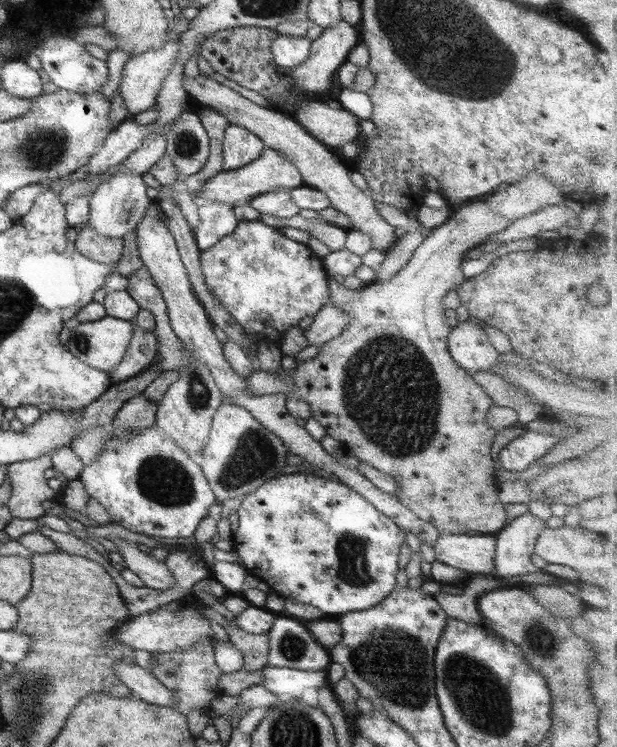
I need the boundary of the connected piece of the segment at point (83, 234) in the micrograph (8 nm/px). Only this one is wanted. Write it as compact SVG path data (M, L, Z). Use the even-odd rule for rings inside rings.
M88 224L77 234L74 245L80 254L104 265L114 265L114 262L117 263L122 258L122 252L124 252L122 238L100 235Z

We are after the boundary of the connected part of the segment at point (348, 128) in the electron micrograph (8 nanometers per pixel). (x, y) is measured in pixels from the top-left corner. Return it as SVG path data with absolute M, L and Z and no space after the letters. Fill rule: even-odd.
M308 98L290 115L326 147L340 147L363 138L360 127L362 118L356 118L342 107L331 108L324 100Z

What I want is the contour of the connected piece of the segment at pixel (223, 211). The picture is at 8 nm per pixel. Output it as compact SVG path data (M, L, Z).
M223 203L199 204L200 223L193 233L201 251L212 248L224 236L232 234L238 224L233 212L235 206Z

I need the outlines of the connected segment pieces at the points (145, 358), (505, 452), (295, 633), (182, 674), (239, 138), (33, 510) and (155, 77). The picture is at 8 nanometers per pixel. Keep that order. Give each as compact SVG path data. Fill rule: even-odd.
M136 325L133 328L134 334L126 347L126 355L114 369L107 372L112 385L142 374L157 357L156 336L152 331L146 332Z
M526 432L510 441L498 454L498 462L508 472L527 472L530 465L536 464L554 444L560 442L561 436Z
M276 618L267 639L267 667L317 672L327 670L331 665L328 650L313 638L299 620Z
M199 643L192 649L174 653L152 653L155 655L155 668L152 668L153 676L172 690L175 701L172 708L187 715L196 708L207 711L210 702L223 695L218 689L218 680L223 676L222 670L215 662L213 646Z
M231 124L225 131L221 143L223 171L237 170L247 166L260 158L266 148L256 134L242 126Z
M48 454L34 460L6 464L12 484L12 495L6 506L13 518L40 518L47 511L42 507L42 502L57 501L59 492L50 488L44 477L46 468L52 466L53 462Z
M180 38L176 40L167 40L162 44L162 48L158 50L148 50L144 54L138 54L134 58L128 59L121 72L122 78L120 84L120 96L126 108L127 118L134 118L136 114L150 110L156 104L158 97L158 89L162 87L162 81L166 79L168 71L174 67L176 63L176 55L180 49Z

